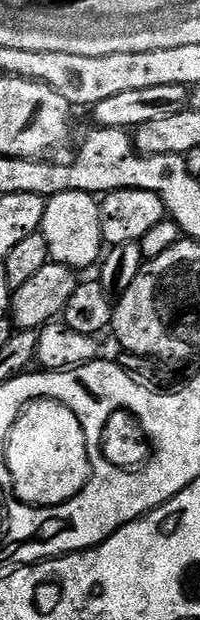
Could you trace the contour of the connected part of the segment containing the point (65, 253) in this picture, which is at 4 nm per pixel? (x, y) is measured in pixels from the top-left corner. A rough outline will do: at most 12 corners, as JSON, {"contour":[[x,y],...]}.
{"contour":[[47,199],[41,234],[52,263],[94,268],[105,251],[100,200]]}

